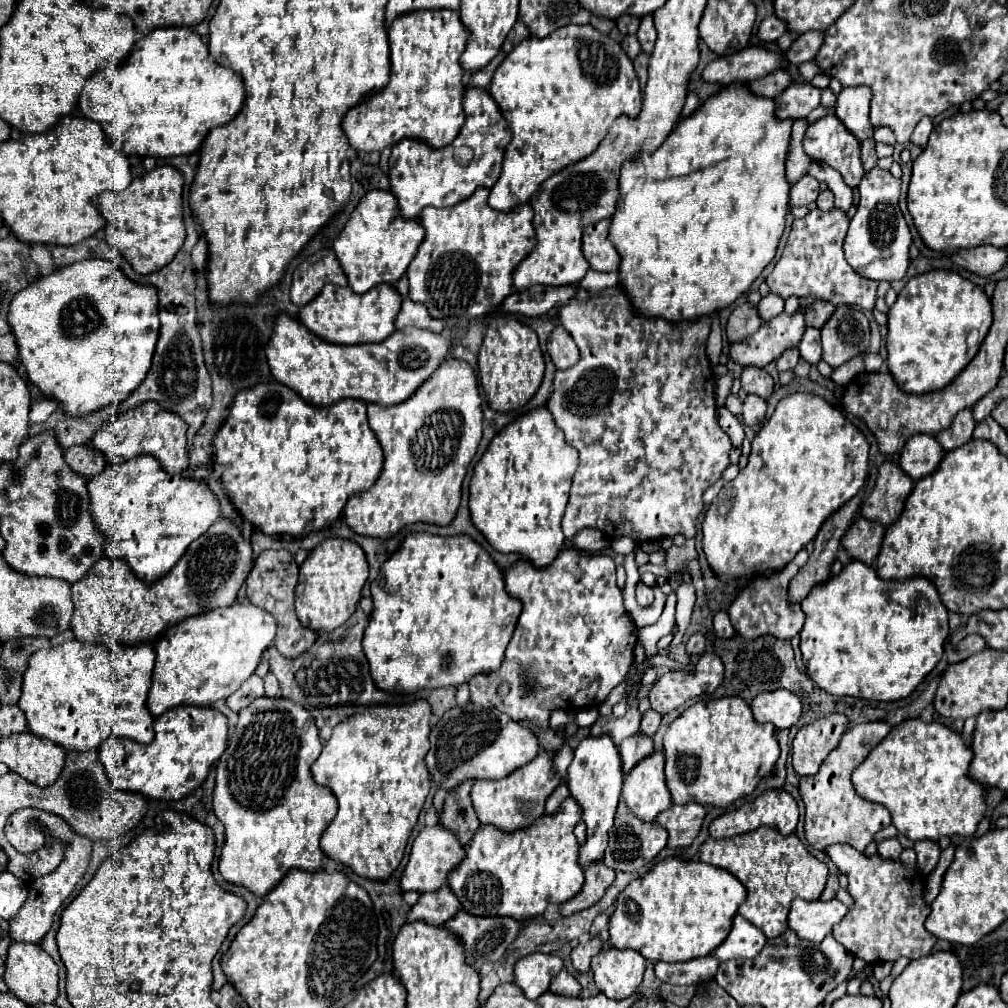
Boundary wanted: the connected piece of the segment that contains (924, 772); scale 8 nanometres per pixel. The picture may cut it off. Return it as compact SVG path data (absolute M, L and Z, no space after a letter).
M919 718L905 720L895 726L877 748L869 752L869 756L859 764L853 772L855 790L869 802L883 804L893 818L895 828L909 840L939 840L941 836L973 836L977 832L977 824L985 816L985 796L983 786L969 776L969 766L973 760L973 750L965 746L963 738L947 728L945 724L931 722L925 724Z

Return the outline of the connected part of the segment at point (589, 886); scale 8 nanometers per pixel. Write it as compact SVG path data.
M593 862L585 866L585 884L579 894L565 904L561 904L561 914L573 914L575 910L583 910L583 906L591 906L601 900L605 890L613 884L615 870L605 866L603 862Z

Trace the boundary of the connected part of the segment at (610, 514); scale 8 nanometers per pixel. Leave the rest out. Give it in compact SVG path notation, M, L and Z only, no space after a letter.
M625 292L615 294L615 296L593 296L583 302L573 300L565 306L559 308L559 320L563 328L573 334L573 340L577 348L581 350L581 360L569 368L569 370L557 370L555 380L553 380L553 392L547 400L547 410L553 414L553 420L559 430L563 430L565 440L577 448L579 452L579 466L573 476L573 486L569 494L569 504L563 516L563 534L567 540L575 536L577 530L581 528L599 528L605 532L609 540L619 538L619 536L631 536L635 542L651 542L663 536L673 538L675 534L685 534L685 538L695 536L695 522L697 516L703 510L703 492L715 484L721 478L721 472L729 466L729 450L731 450L731 440L723 432L723 428L717 422L717 408L715 408L715 378L713 370L709 366L707 354L705 354L705 344L707 336L711 330L711 322L707 316L695 318L695 320L683 320L679 324L673 324L663 318L647 318L639 314L633 308L633 302Z

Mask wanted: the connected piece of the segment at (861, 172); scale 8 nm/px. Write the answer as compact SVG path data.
M825 116L825 118L819 118L817 122L809 124L805 138L803 138L803 150L807 152L809 158L813 158L817 162L825 162L831 168L839 170L845 184L851 188L859 186L861 178L865 176L865 168L861 164L861 144L855 138L855 134L851 130L847 130L847 126L843 126L843 122L839 122L837 116Z

